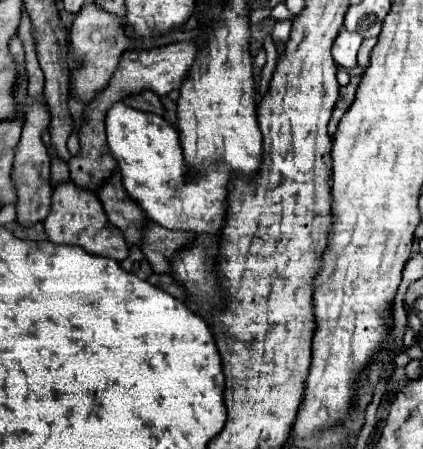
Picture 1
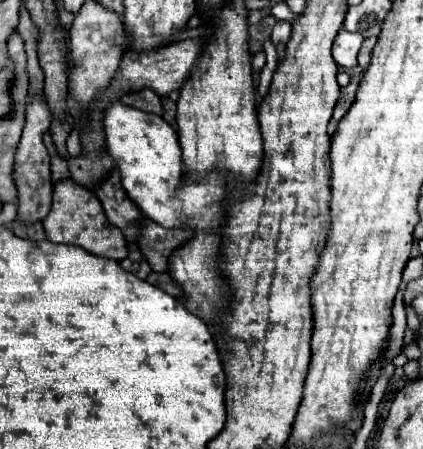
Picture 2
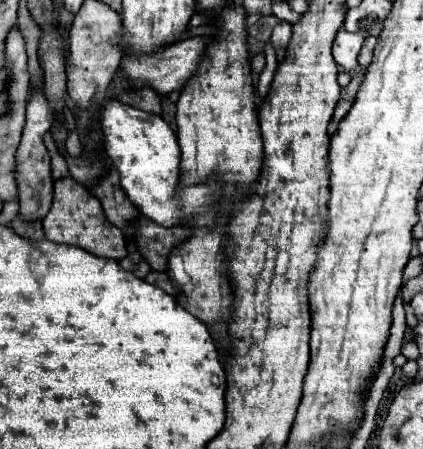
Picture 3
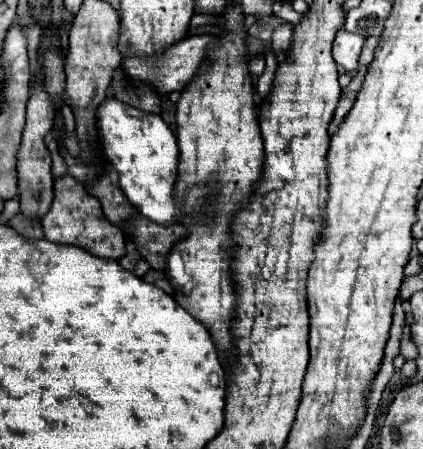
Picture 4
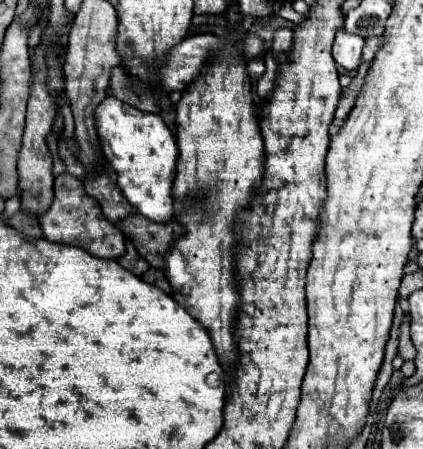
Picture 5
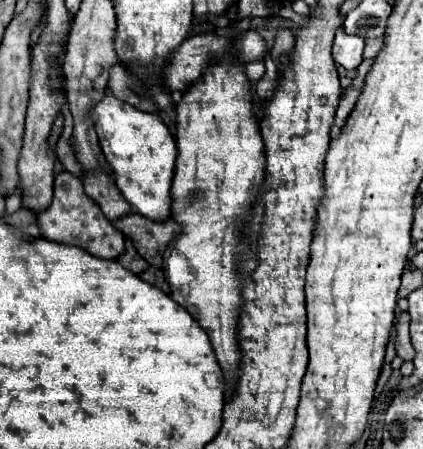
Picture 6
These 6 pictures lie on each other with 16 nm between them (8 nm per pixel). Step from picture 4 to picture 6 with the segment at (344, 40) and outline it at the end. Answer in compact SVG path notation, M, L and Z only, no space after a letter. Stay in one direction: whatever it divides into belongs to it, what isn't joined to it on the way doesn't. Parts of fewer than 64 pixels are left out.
M342 28L336 32L332 56L342 68L346 68L350 72L356 70L362 62L362 50L364 50L364 38L346 34Z

